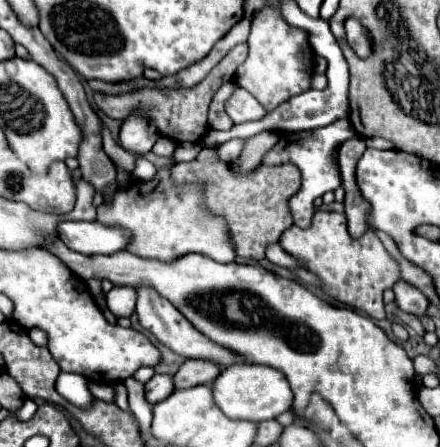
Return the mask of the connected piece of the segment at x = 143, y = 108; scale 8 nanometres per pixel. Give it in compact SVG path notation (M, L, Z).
M247 43L237 45L208 73L208 77L204 81L200 81L198 85L194 85L190 89L170 89L170 91L166 91L166 89L142 89L142 91L134 91L134 93L126 93L126 95L94 93L94 103L108 117L120 119L120 121L130 117L134 111L140 111L160 131L160 135L174 139L176 143L184 143L184 141L196 143L206 133L206 111L208 111L208 105L214 97L214 91L222 83L226 83L234 77L238 65L245 61L247 56Z

